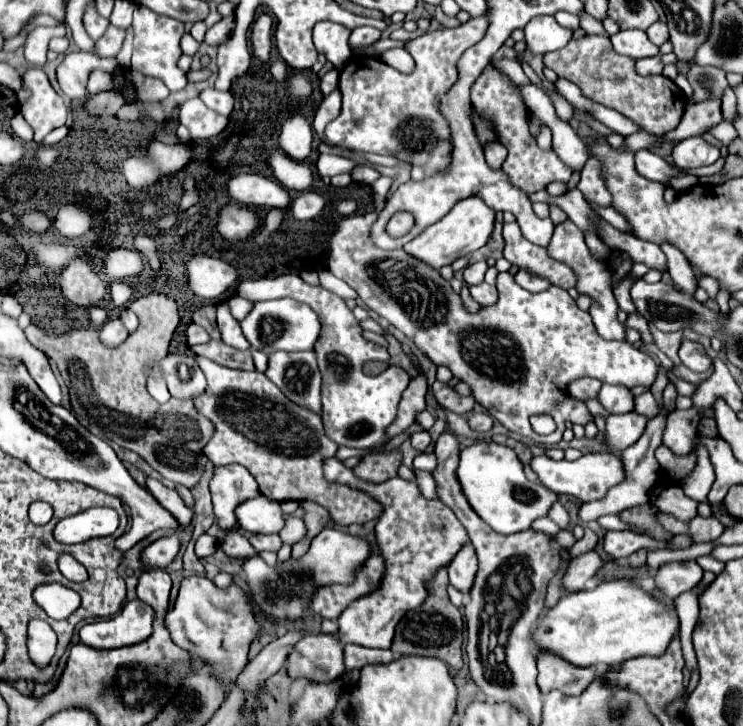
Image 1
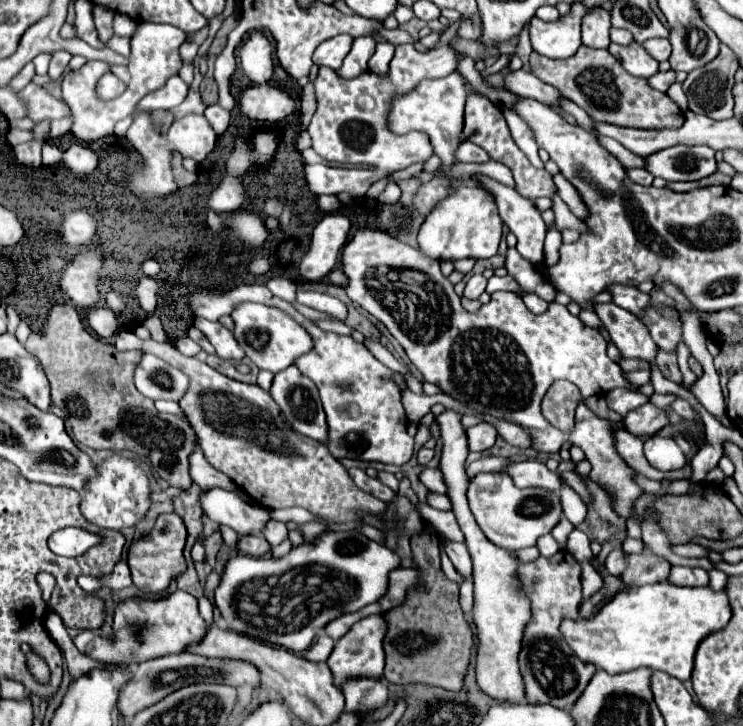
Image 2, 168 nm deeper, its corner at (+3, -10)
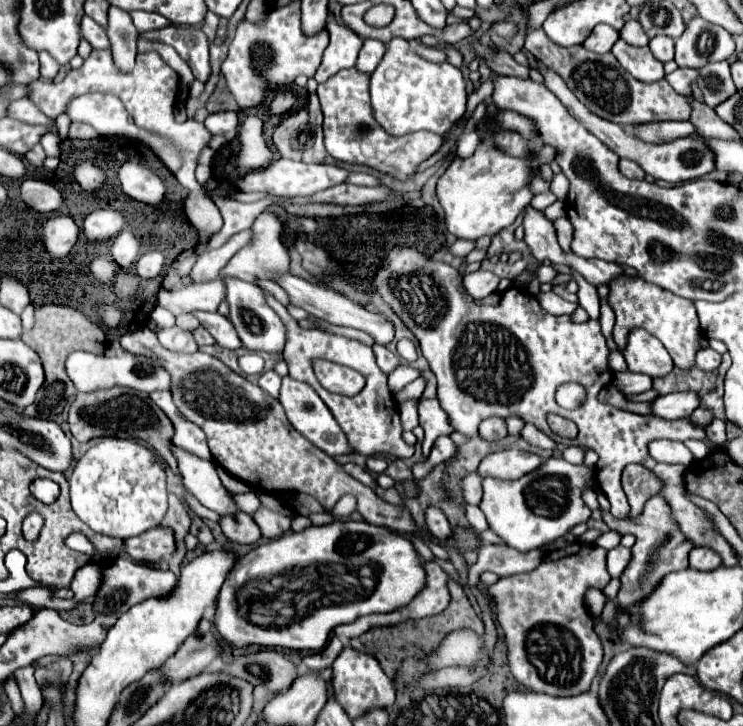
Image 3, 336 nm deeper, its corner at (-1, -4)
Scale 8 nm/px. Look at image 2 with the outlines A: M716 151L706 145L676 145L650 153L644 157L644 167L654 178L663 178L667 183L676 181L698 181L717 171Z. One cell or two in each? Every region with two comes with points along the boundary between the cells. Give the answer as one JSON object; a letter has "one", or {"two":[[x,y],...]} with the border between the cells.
{"A":"one"}

